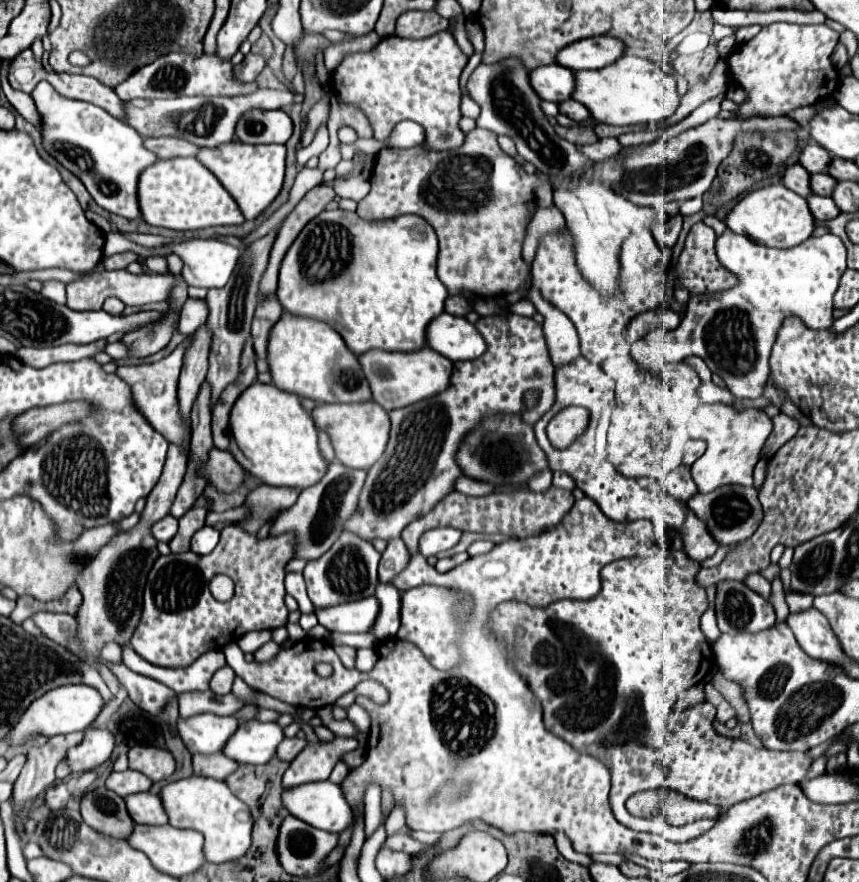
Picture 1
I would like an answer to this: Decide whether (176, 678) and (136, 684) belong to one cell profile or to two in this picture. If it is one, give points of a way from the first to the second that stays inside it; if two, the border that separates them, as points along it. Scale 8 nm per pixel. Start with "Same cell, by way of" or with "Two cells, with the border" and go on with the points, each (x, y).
Two cells, with the border (122, 662), (131, 671), (145, 675), (145, 677), (151, 677), (151, 679), (156, 679), (178, 694)

